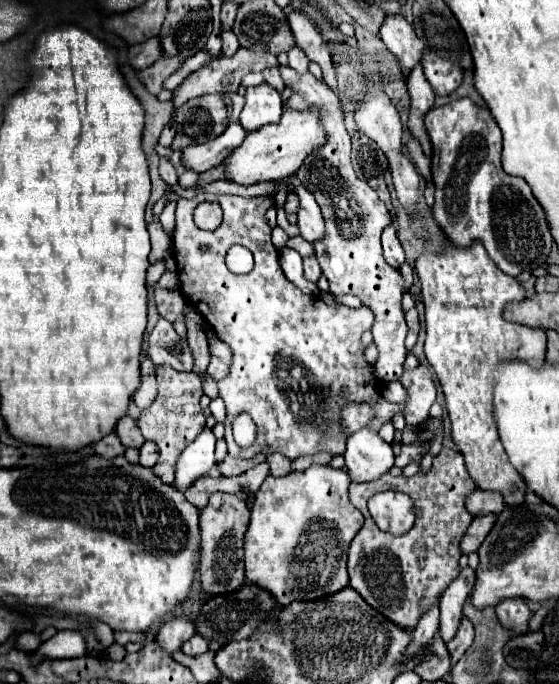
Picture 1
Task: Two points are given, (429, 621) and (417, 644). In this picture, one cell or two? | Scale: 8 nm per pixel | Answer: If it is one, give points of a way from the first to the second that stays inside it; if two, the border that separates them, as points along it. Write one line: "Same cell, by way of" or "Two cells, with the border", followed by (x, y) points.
Same cell, by way of (419, 631)

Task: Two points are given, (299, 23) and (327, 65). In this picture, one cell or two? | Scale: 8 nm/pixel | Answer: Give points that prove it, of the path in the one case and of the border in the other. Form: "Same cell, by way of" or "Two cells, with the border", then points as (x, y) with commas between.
Same cell, by way of (316, 43), (325, 65)

